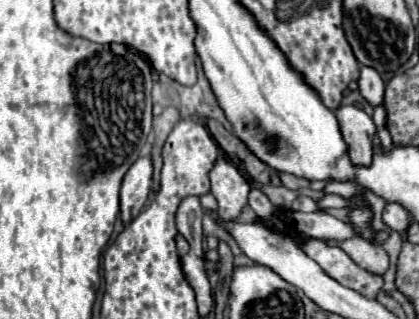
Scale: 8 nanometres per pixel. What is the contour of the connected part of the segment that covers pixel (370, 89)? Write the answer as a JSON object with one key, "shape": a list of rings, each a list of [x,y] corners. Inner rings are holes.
{"shape":[[[361,67],[361,77],[359,77],[359,89],[361,95],[375,107],[383,103],[383,93],[385,93],[385,83],[381,75],[373,67]]]}

